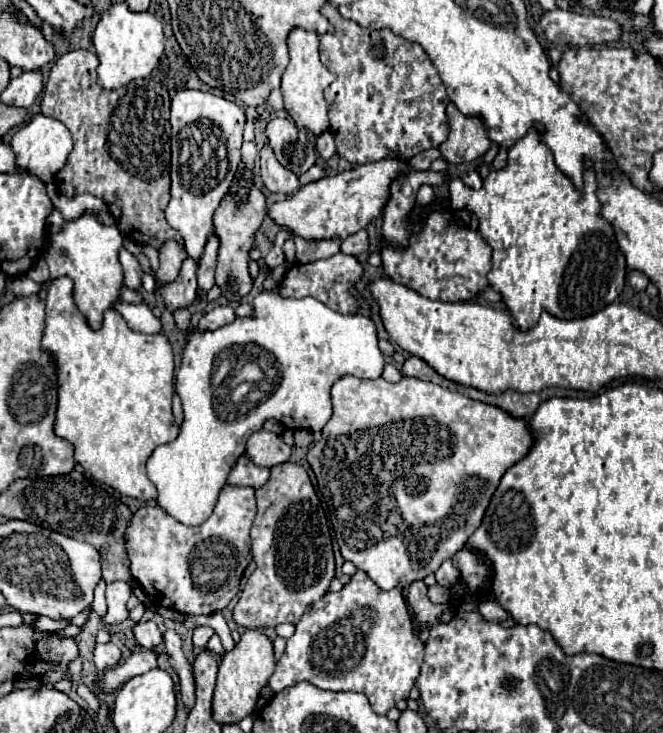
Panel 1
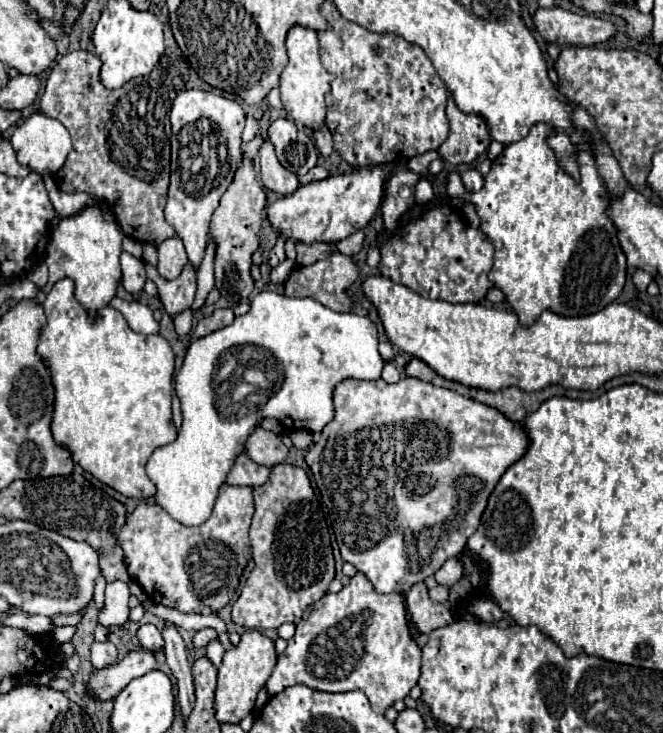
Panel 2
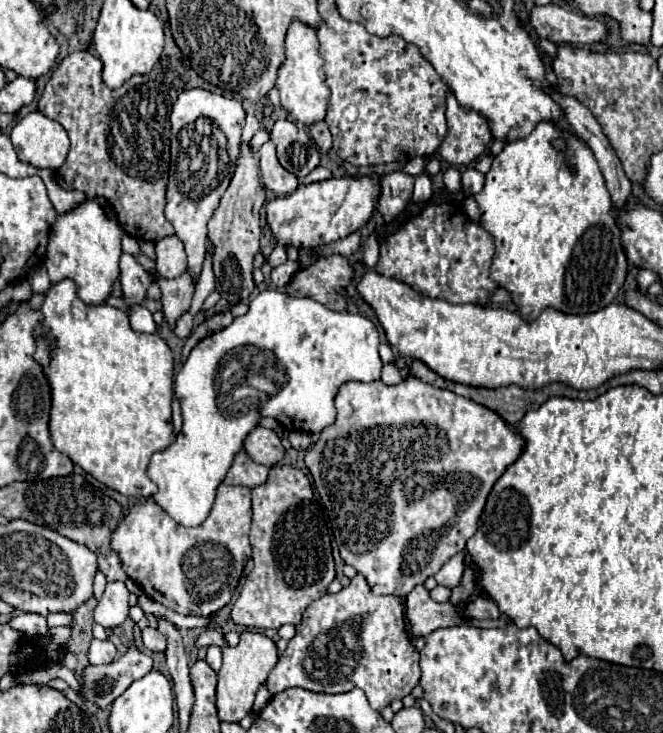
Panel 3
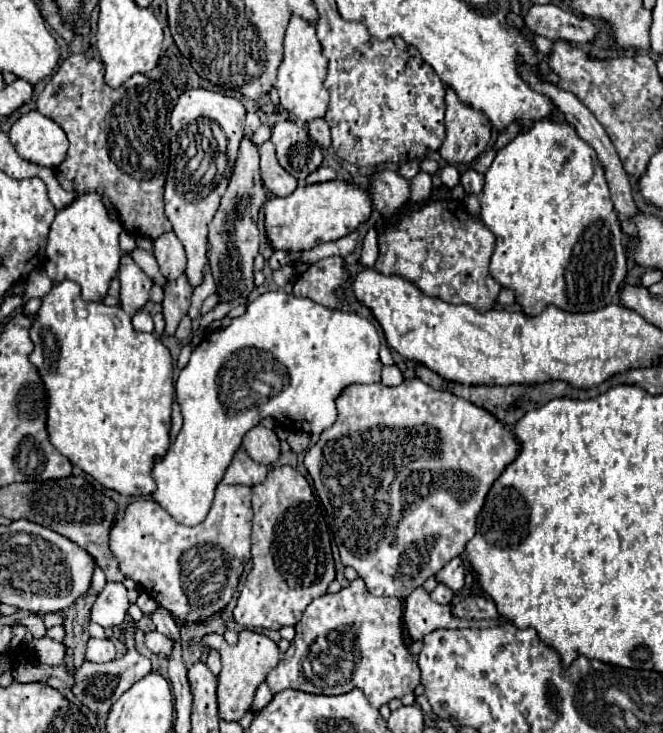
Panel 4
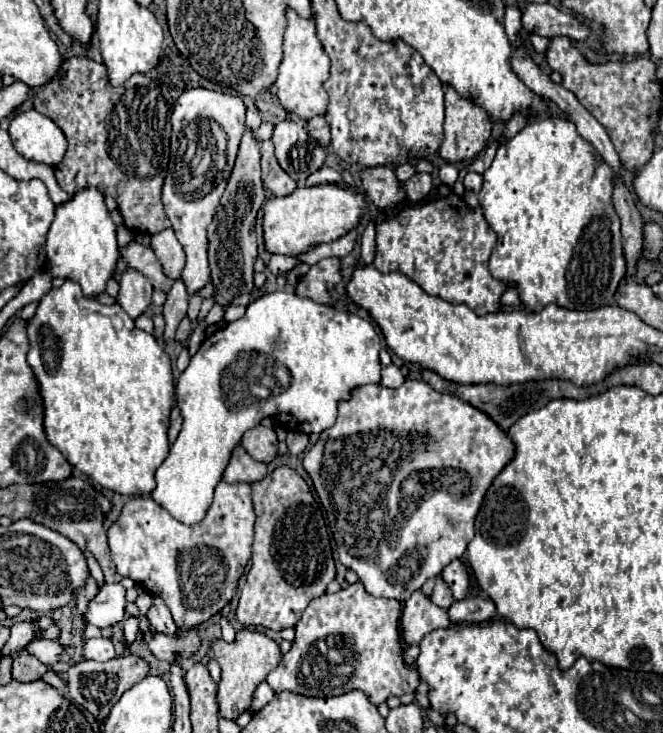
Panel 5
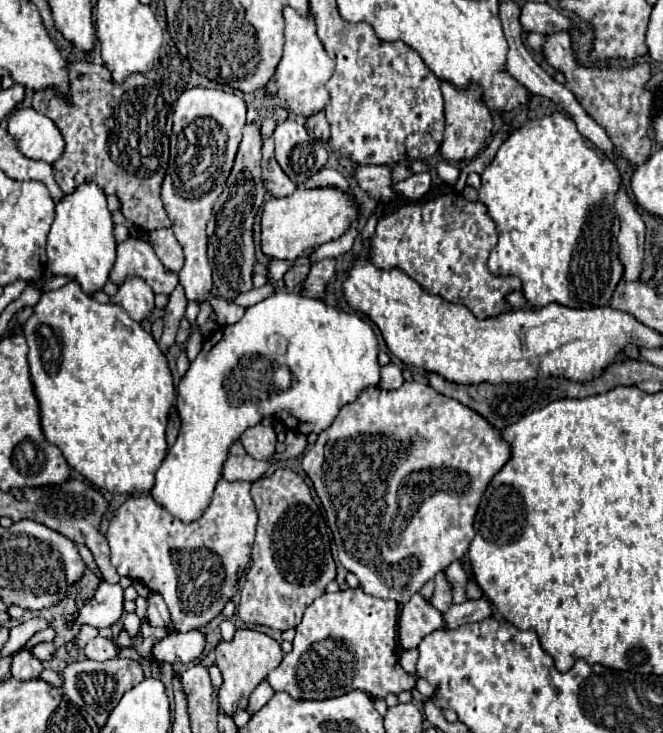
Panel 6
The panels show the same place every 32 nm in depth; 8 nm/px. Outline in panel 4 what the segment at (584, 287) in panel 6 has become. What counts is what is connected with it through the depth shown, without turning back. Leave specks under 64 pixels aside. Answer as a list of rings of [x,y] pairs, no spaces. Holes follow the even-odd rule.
[[[542,118],[500,148],[484,174],[484,188],[478,200],[480,216],[496,236],[490,274],[504,288],[516,292],[516,302],[524,314],[536,316],[550,304],[568,312],[590,312],[614,302],[628,272],[624,236],[612,208],[606,168],[600,164],[594,148],[576,134],[572,124]]]

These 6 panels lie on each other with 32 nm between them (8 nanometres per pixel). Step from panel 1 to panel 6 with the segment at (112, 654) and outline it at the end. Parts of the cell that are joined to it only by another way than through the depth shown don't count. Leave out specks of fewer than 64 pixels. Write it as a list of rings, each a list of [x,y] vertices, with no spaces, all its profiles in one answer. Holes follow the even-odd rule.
[[[96,636],[86,644],[84,654],[86,654],[86,658],[92,658],[92,660],[110,660],[116,656],[116,648],[110,638]]]

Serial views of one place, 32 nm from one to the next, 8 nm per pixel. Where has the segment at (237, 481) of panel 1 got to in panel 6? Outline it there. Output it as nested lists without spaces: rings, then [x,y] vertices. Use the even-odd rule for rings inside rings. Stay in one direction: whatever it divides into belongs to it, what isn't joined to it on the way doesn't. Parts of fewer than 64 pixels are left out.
[[[236,440],[228,450],[228,458],[224,462],[222,478],[226,478],[228,482],[236,482],[236,480],[254,482],[268,470],[270,462],[272,460],[256,460],[256,458],[248,456],[244,446],[240,444],[240,440]]]

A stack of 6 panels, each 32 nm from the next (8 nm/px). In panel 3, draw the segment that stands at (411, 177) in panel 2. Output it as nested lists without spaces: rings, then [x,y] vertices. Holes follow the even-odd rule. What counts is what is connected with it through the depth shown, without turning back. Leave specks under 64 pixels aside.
[[[388,172],[380,176],[378,180],[380,196],[378,196],[376,210],[384,216],[386,222],[392,222],[392,218],[406,208],[412,196],[412,184],[414,178],[406,176],[404,172]]]

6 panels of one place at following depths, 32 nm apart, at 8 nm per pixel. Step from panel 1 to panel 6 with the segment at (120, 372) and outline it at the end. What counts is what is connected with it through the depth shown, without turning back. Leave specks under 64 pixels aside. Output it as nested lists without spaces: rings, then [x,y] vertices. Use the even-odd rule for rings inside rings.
[[[68,282],[58,290],[42,294],[24,324],[24,338],[28,342],[30,376],[40,404],[40,424],[46,440],[62,450],[74,470],[102,490],[118,494],[150,490],[154,472],[168,452],[168,410],[176,398],[166,356],[150,332],[134,322],[124,308],[98,304],[76,282]]]

